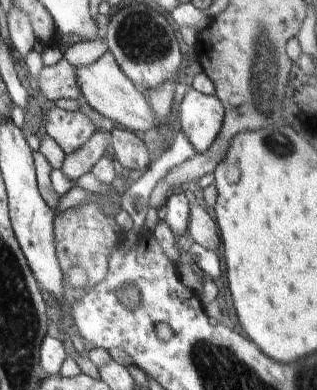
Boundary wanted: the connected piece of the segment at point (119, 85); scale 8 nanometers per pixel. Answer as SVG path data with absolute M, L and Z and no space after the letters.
M106 51L102 57L98 57L92 65L86 67L76 67L74 69L76 85L82 95L82 105L84 109L94 109L102 117L110 119L114 127L126 129L126 131L150 131L158 129L158 119L152 113L150 105L146 103L142 91L138 91L126 77L124 73L116 67L112 55Z

